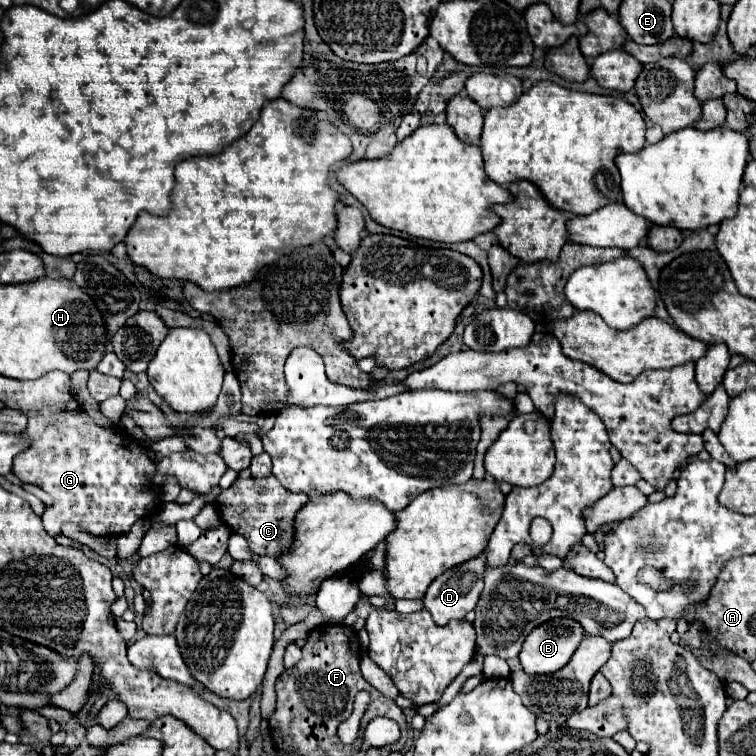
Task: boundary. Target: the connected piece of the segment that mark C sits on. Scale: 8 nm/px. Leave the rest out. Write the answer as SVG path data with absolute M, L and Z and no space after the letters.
M275 476L267 478L247 478L235 480L229 490L221 492L217 498L217 508L221 520L229 524L229 528L247 538L249 548L257 554L281 556L289 550L295 540L295 514L309 500L305 492L287 490Z

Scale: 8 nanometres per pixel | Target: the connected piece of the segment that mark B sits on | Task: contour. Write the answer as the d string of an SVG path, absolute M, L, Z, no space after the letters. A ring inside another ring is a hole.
M555 618L545 624L539 624L525 638L523 648L519 652L519 662L527 674L553 674L553 672L561 670L567 664L567 660L571 660L571 656L579 648L579 642L583 640L583 636L585 636L583 626L571 618Z

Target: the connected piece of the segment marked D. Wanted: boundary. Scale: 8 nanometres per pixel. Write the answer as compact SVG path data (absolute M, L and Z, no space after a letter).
M477 556L473 560L467 560L467 562L459 564L459 566L453 566L451 570L443 572L439 578L433 580L433 584L429 586L423 602L425 602L425 608L431 612L431 616L437 624L445 624L453 618L465 618L465 614L471 612L477 606L479 596L483 592L485 570L487 570L485 558Z

